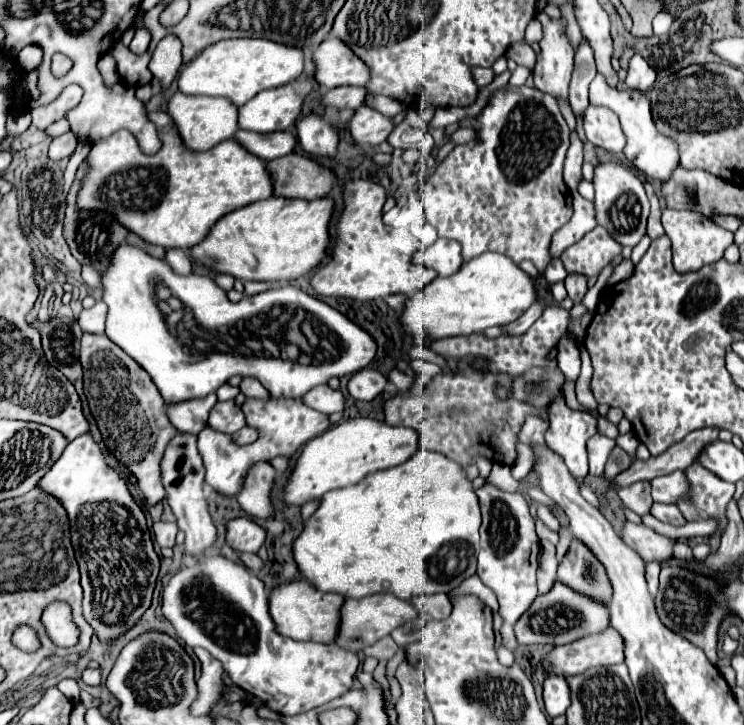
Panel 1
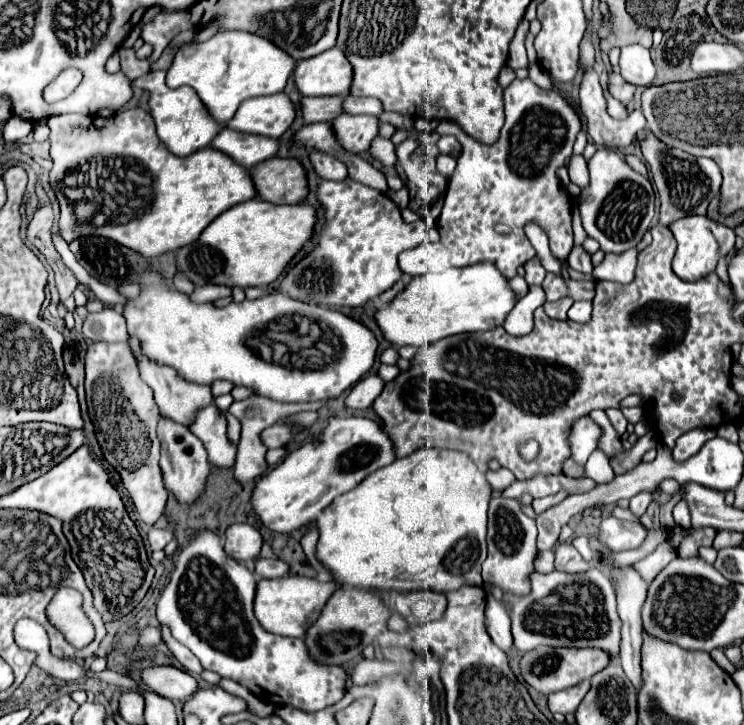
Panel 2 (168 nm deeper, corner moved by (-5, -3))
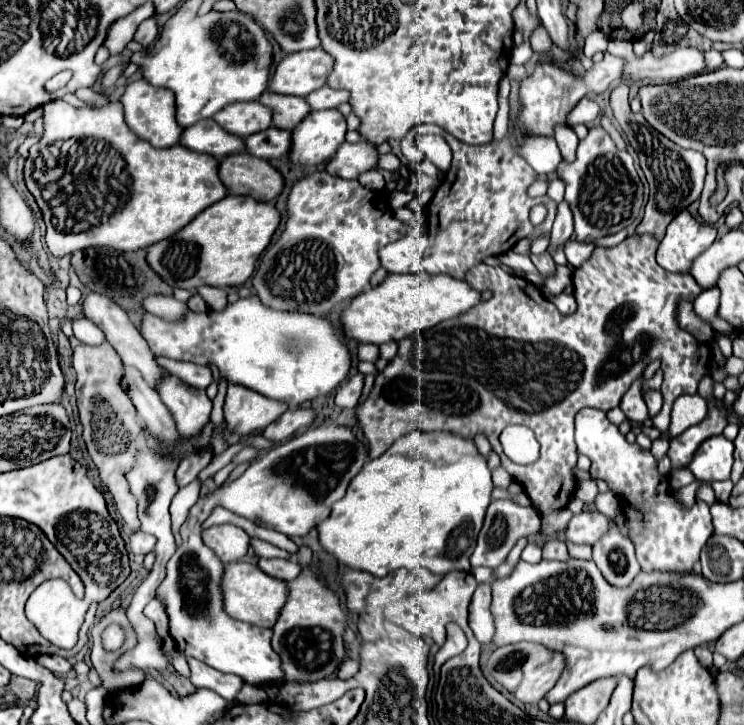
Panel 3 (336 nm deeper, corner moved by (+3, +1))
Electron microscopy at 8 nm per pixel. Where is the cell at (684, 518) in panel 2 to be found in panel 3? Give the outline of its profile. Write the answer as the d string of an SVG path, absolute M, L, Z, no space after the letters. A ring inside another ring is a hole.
M695 480L695 482L691 482L689 486L683 486L683 488L677 492L677 498L679 498L685 506L691 506L691 504L695 502L695 492L697 492L697 488L701 488L703 484L707 484L707 482Z

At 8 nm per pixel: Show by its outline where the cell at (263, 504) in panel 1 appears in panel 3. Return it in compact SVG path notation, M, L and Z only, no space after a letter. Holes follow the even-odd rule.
M229 384L223 404L227 428L237 434L265 430L287 408L289 406L283 402L269 400L267 396L239 384Z

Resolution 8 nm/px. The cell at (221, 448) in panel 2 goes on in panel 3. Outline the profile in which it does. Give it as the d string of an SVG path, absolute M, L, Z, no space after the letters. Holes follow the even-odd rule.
M173 374L161 376L155 390L169 408L181 436L195 436L210 421L211 400L205 390L193 388Z

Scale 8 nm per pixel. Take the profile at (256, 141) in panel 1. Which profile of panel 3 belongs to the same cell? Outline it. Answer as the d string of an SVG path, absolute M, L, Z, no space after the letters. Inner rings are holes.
M199 120L199 124L185 128L179 144L193 152L209 154L213 158L223 158L225 154L229 156L245 150L245 144L239 136L221 130L213 120Z

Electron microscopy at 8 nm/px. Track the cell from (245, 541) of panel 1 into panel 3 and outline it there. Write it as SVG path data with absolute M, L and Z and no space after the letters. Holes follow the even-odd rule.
M219 524L203 530L203 542L219 556L221 562L237 562L249 550L249 536L233 524Z

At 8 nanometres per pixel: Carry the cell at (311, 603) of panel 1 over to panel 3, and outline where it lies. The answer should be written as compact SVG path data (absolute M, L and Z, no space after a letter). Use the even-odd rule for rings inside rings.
M243 560L225 564L221 588L223 588L223 610L231 618L253 624L253 626L263 626L263 628L273 628L279 616L279 610L283 608L287 600L285 582L267 576L263 570L259 570L259 566L243 562Z

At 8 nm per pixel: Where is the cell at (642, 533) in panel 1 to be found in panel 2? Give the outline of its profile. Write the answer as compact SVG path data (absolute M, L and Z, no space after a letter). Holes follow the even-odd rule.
M613 516L601 522L599 540L615 552L635 550L643 544L643 538L647 538L647 530L643 528L641 522L627 522Z

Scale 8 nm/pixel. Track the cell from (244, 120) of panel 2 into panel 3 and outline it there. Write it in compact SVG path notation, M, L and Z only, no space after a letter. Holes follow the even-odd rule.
M239 102L219 110L213 120L225 130L239 138L247 138L255 132L267 130L271 126L271 110L255 102Z

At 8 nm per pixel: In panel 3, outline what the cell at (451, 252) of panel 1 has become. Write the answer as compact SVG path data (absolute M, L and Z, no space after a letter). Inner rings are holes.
M411 228L401 240L391 242L379 250L381 266L393 274L421 274L427 244L427 232Z

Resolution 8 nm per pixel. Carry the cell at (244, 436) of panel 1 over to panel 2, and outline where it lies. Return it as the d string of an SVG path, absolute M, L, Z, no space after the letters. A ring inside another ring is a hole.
M273 424L261 432L261 440L267 448L283 448L291 442L291 428L285 424Z

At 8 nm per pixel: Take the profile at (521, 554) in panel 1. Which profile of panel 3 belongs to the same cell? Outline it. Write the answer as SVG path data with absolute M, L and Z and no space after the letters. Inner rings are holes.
M493 500L487 516L485 516L485 524L477 536L477 546L475 552L471 554L471 566L489 566L489 568L497 568L501 562L505 562L509 550L515 546L515 542L521 536L529 536L535 534L541 526L541 518L537 514L535 508L519 508L515 502L511 500Z

